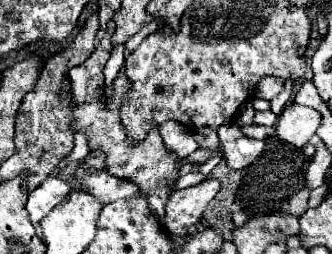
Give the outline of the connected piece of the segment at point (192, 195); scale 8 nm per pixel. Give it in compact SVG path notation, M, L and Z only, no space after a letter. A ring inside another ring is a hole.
M209 177L193 187L179 189L169 199L167 209L167 221L165 227L169 233L187 233L189 227L193 227L199 219L209 201L219 193L221 185L217 179Z

